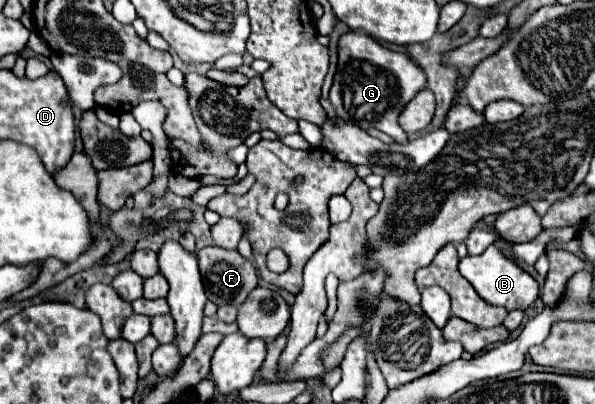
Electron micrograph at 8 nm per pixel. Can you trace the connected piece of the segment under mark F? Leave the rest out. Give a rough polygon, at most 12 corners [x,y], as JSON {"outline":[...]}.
{"outline":[[197,251],[207,299],[241,307],[257,269],[237,251]]}

